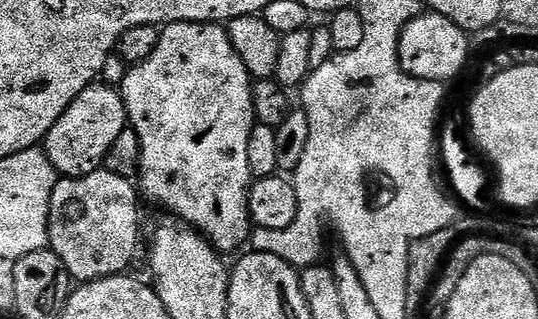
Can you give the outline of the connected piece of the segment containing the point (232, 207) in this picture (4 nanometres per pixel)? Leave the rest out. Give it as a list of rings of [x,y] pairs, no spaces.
[[[181,21],[162,29],[160,43],[156,43],[156,51],[152,51],[152,55],[148,55],[148,59],[131,67],[120,86],[122,102],[126,105],[126,120],[129,128],[134,129],[140,139],[138,177],[140,178],[141,196],[145,200],[147,197],[148,200],[155,201],[160,208],[167,209],[174,216],[171,218],[177,219],[181,224],[197,229],[223,255],[229,255],[245,237],[247,240],[252,233],[250,220],[252,174],[248,167],[248,135],[252,135],[256,122],[252,111],[251,84],[250,73],[244,67],[244,63],[240,63],[240,55],[236,55],[236,47],[232,47],[232,39],[221,24],[204,21]]]

